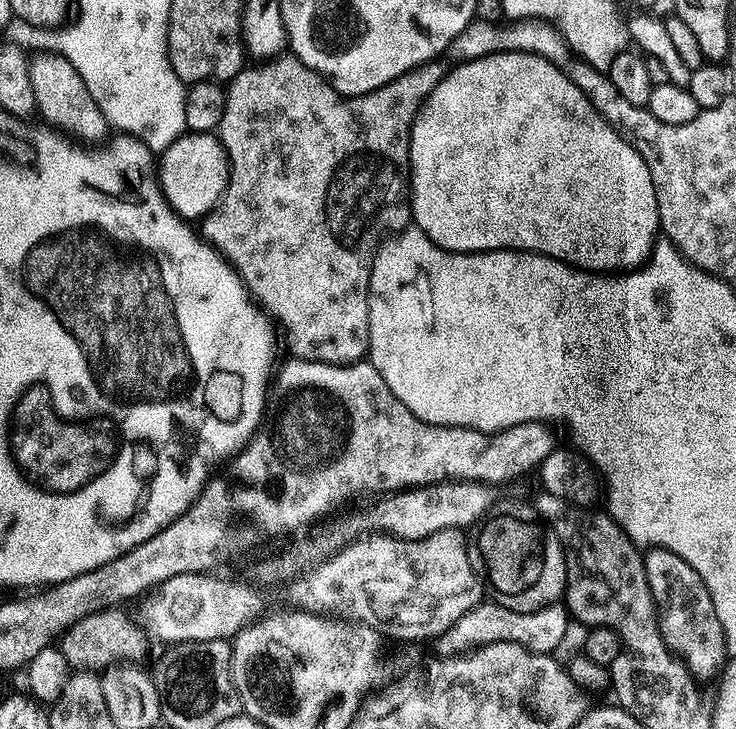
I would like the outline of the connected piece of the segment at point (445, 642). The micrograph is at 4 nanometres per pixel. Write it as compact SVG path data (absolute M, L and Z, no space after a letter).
M481 602L476 604L450 630L435 637L435 655L443 658L446 656L461 656L464 652L470 652L473 648L481 648L494 642L510 642L521 644L532 652L552 654L557 651L562 642L562 634L566 634L566 626L570 623L570 613L563 603L548 604L533 612L519 612L518 610L506 610L506 606L495 602Z

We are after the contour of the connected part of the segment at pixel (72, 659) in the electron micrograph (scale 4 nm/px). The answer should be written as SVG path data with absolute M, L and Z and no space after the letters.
M122 610L95 612L74 622L74 626L65 630L58 641L58 647L66 658L69 669L103 670L109 668L111 664L143 661L144 651L147 650L149 641L143 629L129 615L127 617L120 611Z

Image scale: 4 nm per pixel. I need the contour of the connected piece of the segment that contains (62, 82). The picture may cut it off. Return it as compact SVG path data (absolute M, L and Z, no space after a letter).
M36 54L31 57L30 63L31 82L34 86L34 98L36 99L36 112L45 120L45 125L51 126L57 133L63 134L65 137L71 138L73 141L85 140L85 145L96 146L99 140L101 142L109 139L110 125L108 120L102 114L102 110L98 106L98 102L94 102L94 98L90 94L90 90L86 90L86 82L82 82L82 74L78 74L65 61L55 54Z

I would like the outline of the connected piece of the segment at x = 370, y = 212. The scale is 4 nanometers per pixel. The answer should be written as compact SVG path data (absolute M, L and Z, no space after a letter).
M281 54L273 56L269 59L259 62L249 63L247 66L241 68L240 72L234 79L227 81L226 84L226 111L222 114L222 122L218 129L218 135L220 138L220 144L226 150L228 156L250 156L246 160L252 160L252 162L268 162L268 164L286 164L286 182L288 188L286 188L286 194L284 194L284 202L282 202L282 208L280 212L276 212L276 218L274 218L274 230L276 230L276 236L278 232L284 232L284 230L296 230L296 240L304 242L306 244L306 256L302 256L302 268L298 272L298 282L296 282L296 290L292 296L276 296L276 306L272 306L276 310L274 318L282 318L282 322L279 327L284 331L284 338L282 334L282 340L288 343L288 348L293 357L298 360L316 360L319 364L354 364L363 361L368 355L368 287L370 286L370 274L372 273L372 267L374 266L374 260L376 258L376 252L379 251L381 245L384 244L389 238L396 236L397 233L403 232L405 228L409 227L413 223L412 219L412 205L410 203L410 138L412 137L412 127L416 121L416 116L420 113L420 107L426 102L426 98L430 98L430 94L434 94L434 86L438 86L438 82L442 82L442 78L447 74L450 67L449 61L444 58L437 58L434 60L428 60L425 64L419 64L417 68L411 68L406 74L402 74L398 78L394 78L390 82L386 82L386 86L378 86L378 90L370 90L366 94L361 96L343 96L335 86L328 83L324 77L319 76L314 70L310 70L310 66L303 64L297 56L291 54Z

